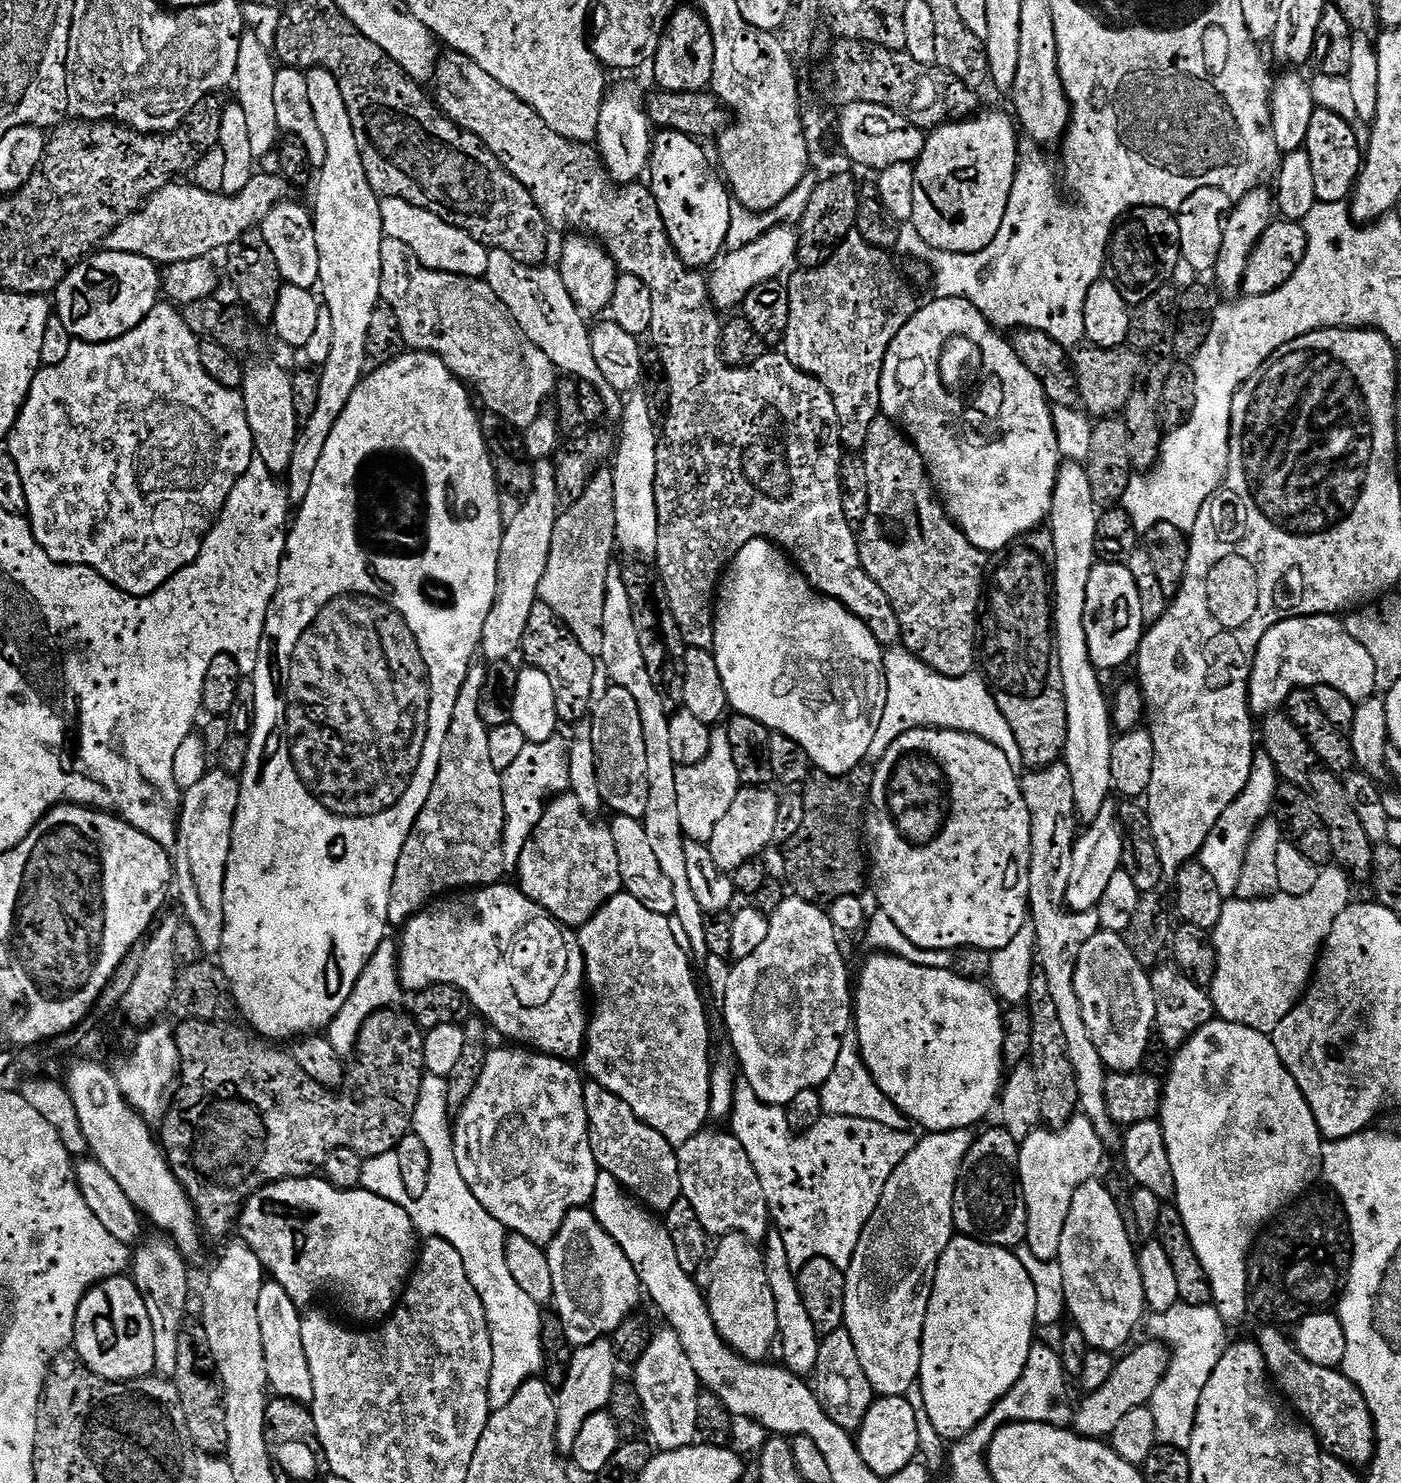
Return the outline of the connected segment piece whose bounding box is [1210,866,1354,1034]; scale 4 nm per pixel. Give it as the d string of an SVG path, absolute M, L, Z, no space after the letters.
M1324 866L1318 886L1310 894L1277 894L1265 900L1225 899L1222 918L1210 933L1216 947L1216 973L1210 985L1216 1016L1259 1032L1270 1034L1275 1030L1304 999L1338 914L1353 903L1351 886L1343 868Z

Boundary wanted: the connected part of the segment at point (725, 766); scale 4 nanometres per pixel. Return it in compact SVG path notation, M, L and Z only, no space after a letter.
M713 731L709 738L709 750L706 758L689 768L677 767L676 789L678 790L678 822L685 837L702 845L707 845L709 838L722 822L726 810L734 806L734 798L739 794L742 785L738 769L734 762L734 750L731 748L727 731Z

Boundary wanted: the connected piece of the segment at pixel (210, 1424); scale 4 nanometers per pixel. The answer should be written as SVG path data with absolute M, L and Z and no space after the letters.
M185 1319L180 1325L178 1334L178 1370L174 1383L178 1390L178 1398L182 1402L182 1414L186 1414L186 1430L190 1430L190 1438L197 1449L204 1454L220 1454L227 1449L226 1406L224 1405L224 1383L220 1381L220 1371L216 1369L214 1354L210 1350L210 1341L206 1338L206 1330L199 1319Z

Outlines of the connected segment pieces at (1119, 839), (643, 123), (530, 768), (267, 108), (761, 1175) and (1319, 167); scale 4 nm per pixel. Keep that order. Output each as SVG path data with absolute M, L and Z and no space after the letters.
M1110 798L1098 812L1098 818L1087 825L1088 830L1077 835L1076 844L1072 847L1072 869L1070 886L1066 886L1067 907L1073 912L1090 912L1099 909L1102 894L1114 874L1122 871L1120 864L1126 860L1126 833L1122 816L1116 813L1115 799Z
M620 84L609 91L600 107L595 143L607 173L619 185L637 183L649 171L652 158L653 129L640 92L632 84Z
M553 738L541 744L525 743L518 758L514 758L514 764L502 773L505 798L505 869L515 869L530 834L534 834L542 818L548 801L569 791L571 780L568 755L569 749L560 738Z
M252 30L245 31L244 37L240 39L238 50L238 66L236 67L236 88L235 103L242 106L246 114L246 126L250 133L250 150L253 157L268 156L277 151L278 141L282 133L278 126L278 113L274 107L274 78L278 71L277 61L273 53L252 33Z
M742 1082L737 1085L732 1102L732 1114L728 1118L728 1123L731 1124L730 1131L746 1150L767 1200L768 1184L772 1184L772 1180L768 1180L768 1172L772 1172L772 1176L780 1180L780 1172L788 1168L788 1176L792 1176L792 1164L796 1164L796 1148L800 1148L804 1140L808 1140L807 1130L794 1134L785 1112L787 1111L781 1105L761 1102L748 1084Z
M1320 106L1312 113L1310 130L1303 133L1303 147L1310 158L1310 167L1314 170L1314 194L1321 204L1347 201L1360 179L1362 144L1356 141L1356 132L1352 126L1327 106Z

